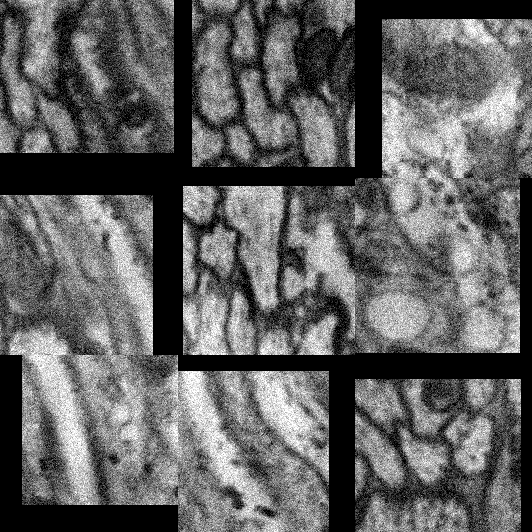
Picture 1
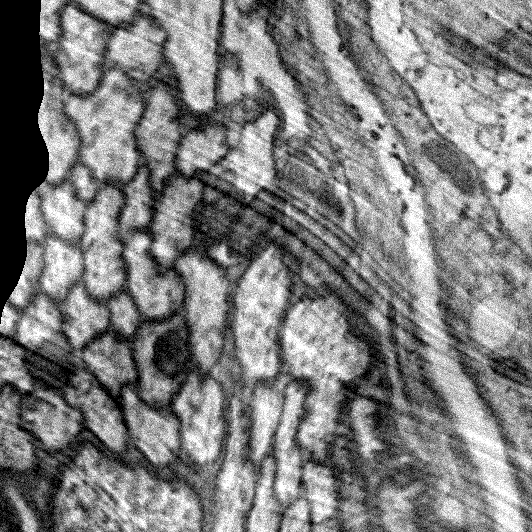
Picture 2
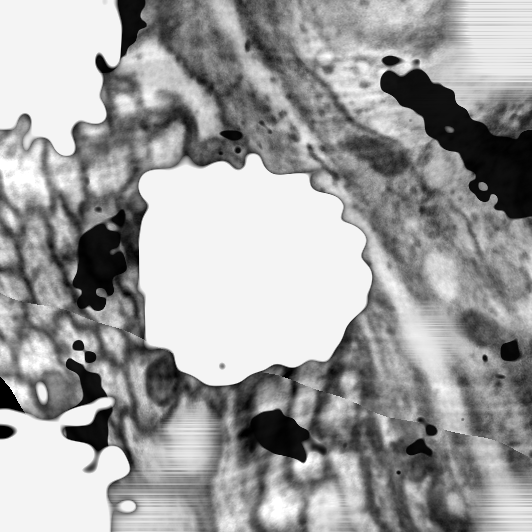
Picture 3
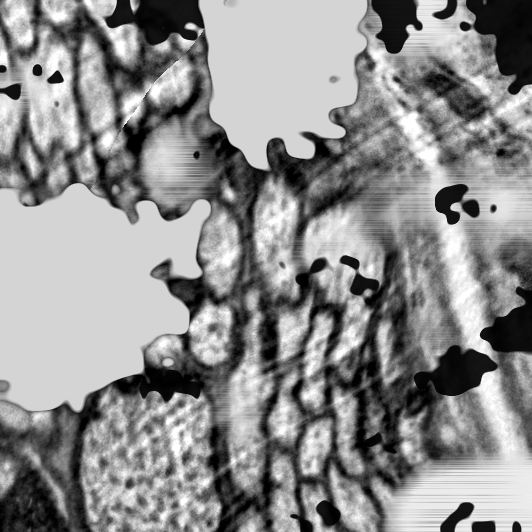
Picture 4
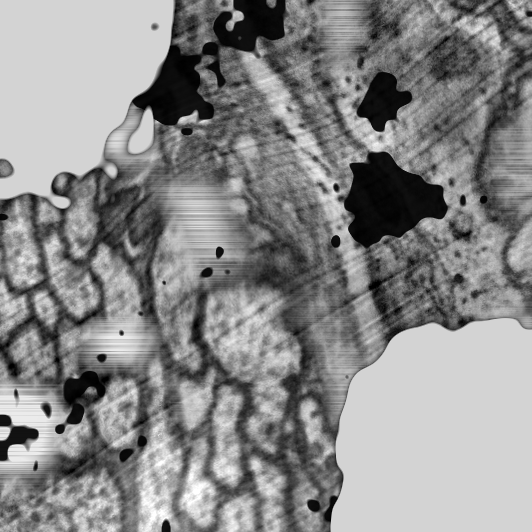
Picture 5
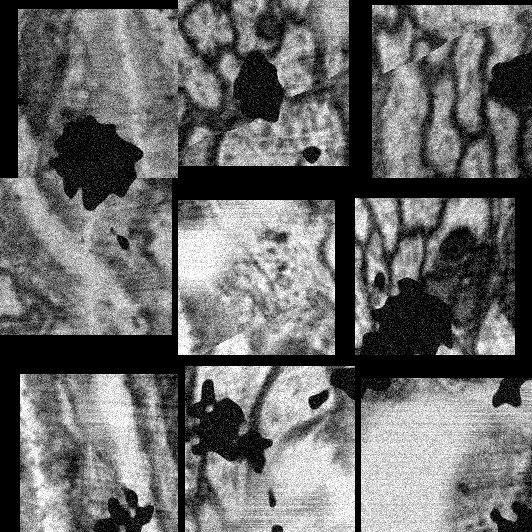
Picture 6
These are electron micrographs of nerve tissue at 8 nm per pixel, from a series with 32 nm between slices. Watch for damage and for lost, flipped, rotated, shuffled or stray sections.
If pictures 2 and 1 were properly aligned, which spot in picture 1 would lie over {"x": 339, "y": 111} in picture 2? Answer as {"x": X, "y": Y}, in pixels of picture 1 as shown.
{"x": 212, "y": 498}

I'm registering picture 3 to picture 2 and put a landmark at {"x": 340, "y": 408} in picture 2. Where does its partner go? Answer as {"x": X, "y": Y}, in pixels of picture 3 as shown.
{"x": 326, "y": 383}

